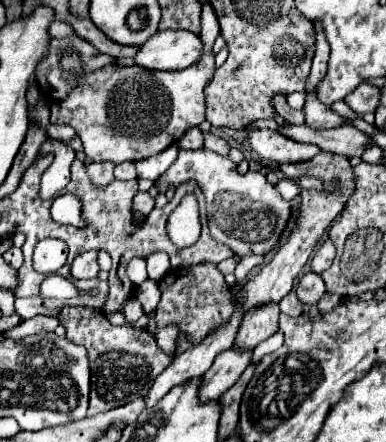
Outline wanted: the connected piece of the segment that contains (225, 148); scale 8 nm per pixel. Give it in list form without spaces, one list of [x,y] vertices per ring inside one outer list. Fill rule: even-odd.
[[[206,132],[204,136],[204,147],[222,156],[228,156],[230,145],[222,138],[217,137],[212,132]]]

